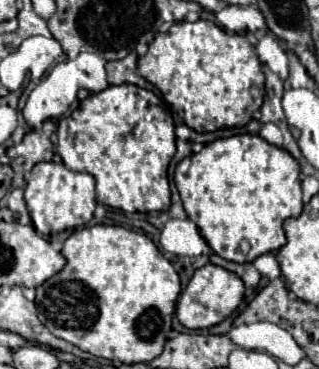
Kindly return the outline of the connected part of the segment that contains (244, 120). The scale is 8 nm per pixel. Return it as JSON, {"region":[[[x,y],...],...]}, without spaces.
{"region":[[[199,19],[195,23],[181,21],[175,23],[169,31],[159,33],[149,45],[149,51],[143,57],[139,57],[137,73],[145,77],[149,83],[153,83],[161,91],[163,99],[171,105],[171,109],[185,121],[185,125],[197,133],[247,125],[255,111],[251,87],[257,85],[259,89],[263,89],[265,83],[263,67],[255,53],[255,47],[245,39],[245,35],[239,33],[229,35],[213,21],[205,21],[205,19]]]}

